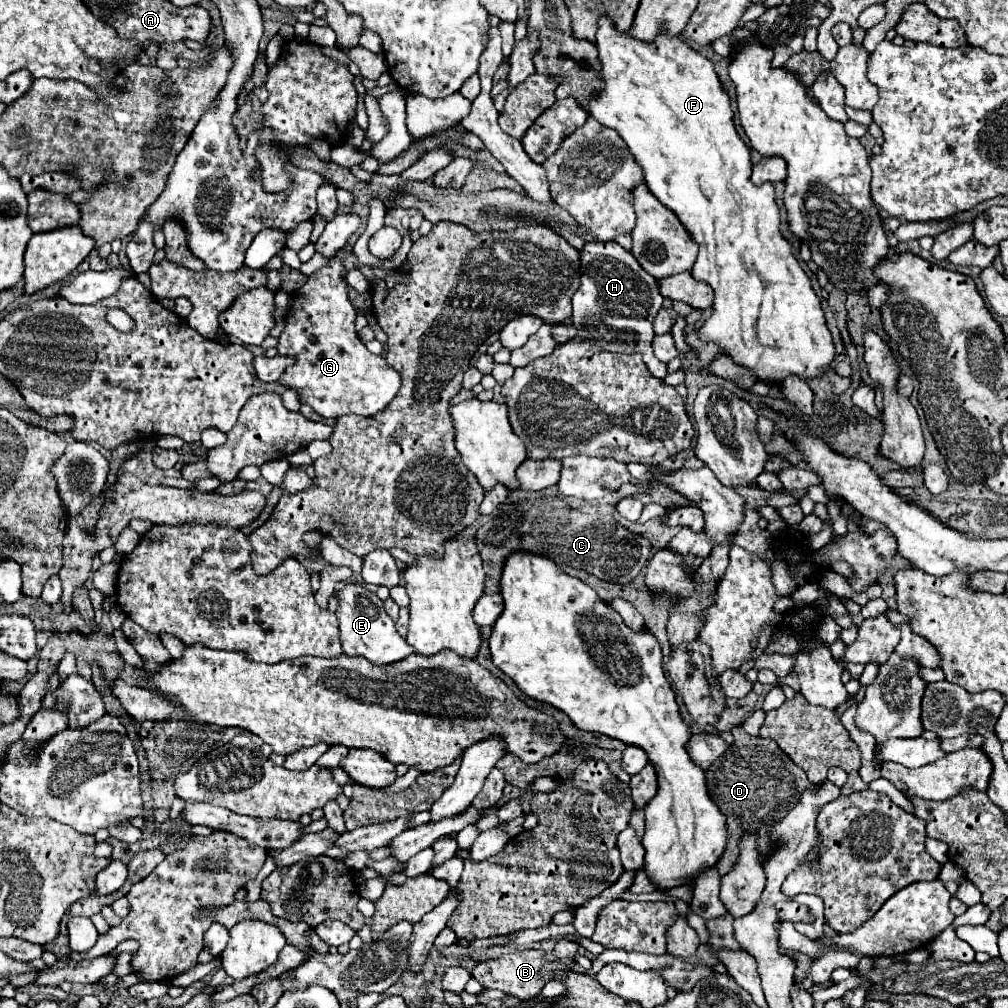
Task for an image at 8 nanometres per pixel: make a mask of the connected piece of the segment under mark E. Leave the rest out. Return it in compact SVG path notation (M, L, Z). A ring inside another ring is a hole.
M348 583L346 589L342 589L336 597L340 603L336 611L340 623L340 639L342 639L342 649L348 657L364 657L372 665L390 665L416 653L416 649L396 633L394 621L384 611L384 603L372 591Z

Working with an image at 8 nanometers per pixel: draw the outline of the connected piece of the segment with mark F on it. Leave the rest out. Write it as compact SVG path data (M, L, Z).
M608 17L598 21L596 47L606 87L590 99L588 113L604 127L618 131L642 167L650 193L682 221L698 245L692 277L704 281L714 291L712 315L698 329L700 341L716 343L720 353L726 353L736 365L750 369L756 381L774 387L782 387L788 375L796 375L802 381L820 377L836 357L820 299L792 255L792 245L780 233L774 185L756 187L750 181L750 149L734 129L730 97L714 73L712 61L690 49L688 43L682 43L680 37L658 35L654 43L632 39L626 31L618 33Z

